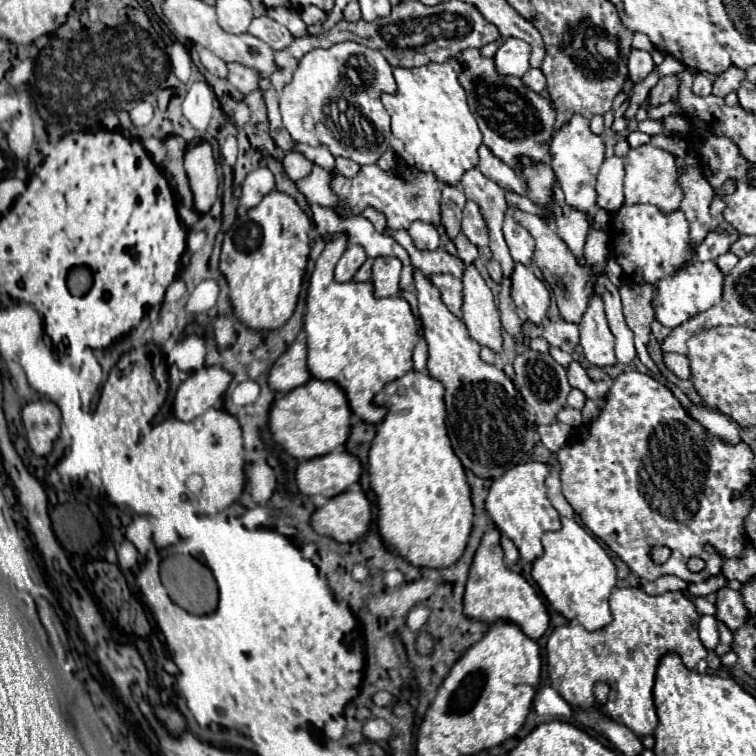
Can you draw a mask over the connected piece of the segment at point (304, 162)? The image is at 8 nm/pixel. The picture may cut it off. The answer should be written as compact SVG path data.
M289 152L289 154L285 154L283 166L285 166L289 178L297 182L297 180L303 180L303 178L307 178L307 176L311 174L313 162L307 160L307 158L305 158L303 154L299 154L299 152Z

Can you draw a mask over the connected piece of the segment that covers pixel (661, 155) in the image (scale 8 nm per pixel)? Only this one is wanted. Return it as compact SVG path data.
M651 144L629 150L625 156L625 204L653 204L661 212L669 214L679 208L681 198L683 192L677 184L677 166L673 154Z

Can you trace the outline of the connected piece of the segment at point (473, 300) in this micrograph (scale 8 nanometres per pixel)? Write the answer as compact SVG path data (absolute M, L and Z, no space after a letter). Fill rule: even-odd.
M473 264L463 276L463 322L481 346L491 348L495 354L503 352L501 320L493 292Z

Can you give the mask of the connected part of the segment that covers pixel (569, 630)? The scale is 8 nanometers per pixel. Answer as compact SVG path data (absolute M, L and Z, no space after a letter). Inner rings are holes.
M617 588L613 590L609 598L613 622L601 630L589 632L585 630L579 622L569 622L565 626L559 626L553 630L553 634L547 640L547 668L549 668L549 678L557 692L577 708L589 708L595 704L593 698L593 686L597 682L607 682L611 686L607 704L605 704L605 714L631 728L637 736L647 736L653 734L657 728L657 712L655 712L655 702L653 702L653 684L655 684L655 670L659 664L659 658L663 654L675 652L681 656L683 664L693 670L699 660L707 658L707 648L699 642L699 612L695 610L695 604L683 594L683 592L665 592L659 596L649 596L641 588Z

